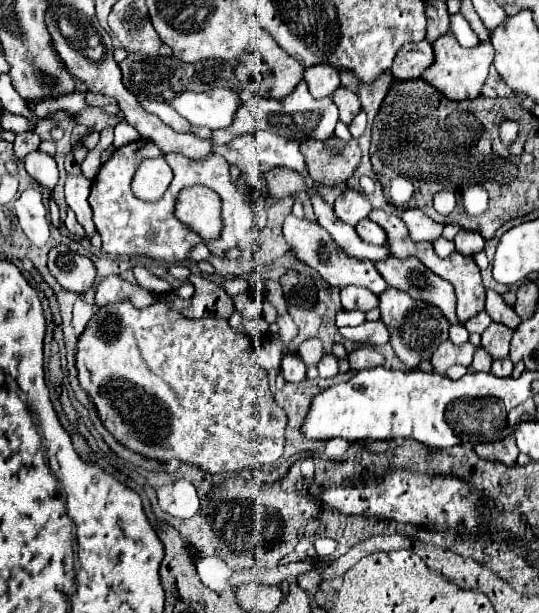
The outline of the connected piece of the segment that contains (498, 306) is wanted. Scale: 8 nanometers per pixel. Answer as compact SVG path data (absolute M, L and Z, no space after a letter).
M486 291L486 311L488 311L488 315L490 315L494 321L506 323L506 325L510 325L512 329L516 329L518 323L522 321L522 319L514 313L514 309L512 309L510 305L506 305L504 299L502 299L496 291Z

